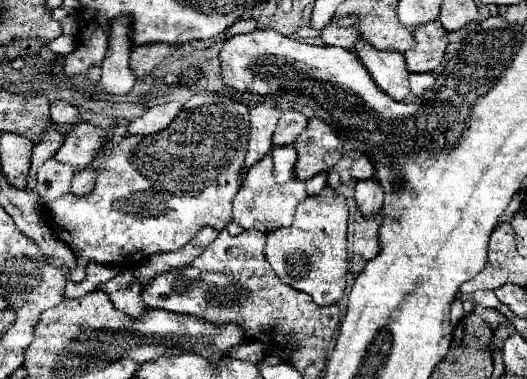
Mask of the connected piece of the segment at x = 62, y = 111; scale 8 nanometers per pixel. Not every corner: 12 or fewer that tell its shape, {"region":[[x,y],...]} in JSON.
{"region":[[63,100],[51,102],[51,122],[75,124],[77,108]]}

